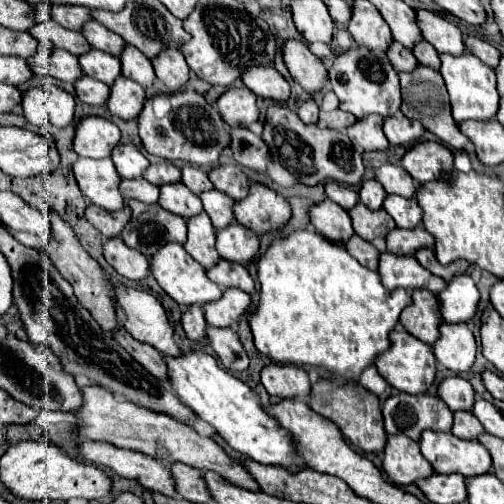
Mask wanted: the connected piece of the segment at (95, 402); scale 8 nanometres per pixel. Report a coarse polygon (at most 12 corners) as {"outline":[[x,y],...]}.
{"outline":[[83,389],[81,437],[259,491],[213,439],[169,415]]}

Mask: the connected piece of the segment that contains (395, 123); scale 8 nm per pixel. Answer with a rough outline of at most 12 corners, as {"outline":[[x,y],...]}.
{"outline":[[403,113],[383,119],[393,145],[411,145],[423,137],[423,125]]}

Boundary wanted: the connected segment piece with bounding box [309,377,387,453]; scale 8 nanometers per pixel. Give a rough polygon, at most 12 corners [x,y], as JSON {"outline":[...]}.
{"outline":[[311,385],[309,407],[359,449],[383,451],[379,397],[361,385]]}

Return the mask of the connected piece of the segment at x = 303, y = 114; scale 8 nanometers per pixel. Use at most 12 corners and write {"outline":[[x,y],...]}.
{"outline":[[313,99],[299,107],[303,123],[317,123],[319,107]]}

